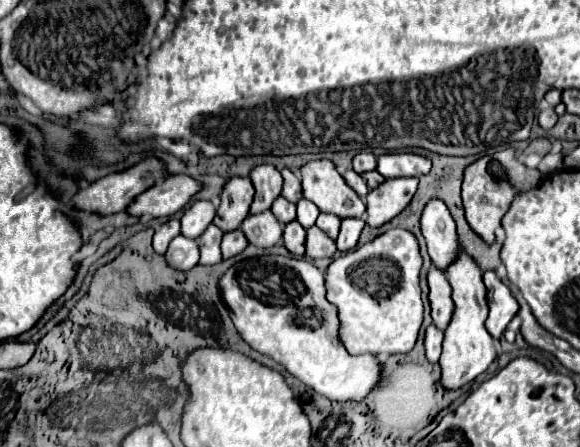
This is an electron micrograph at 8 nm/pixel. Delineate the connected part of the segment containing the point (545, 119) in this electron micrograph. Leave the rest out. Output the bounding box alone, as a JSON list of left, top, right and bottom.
[539,106,557,130]

